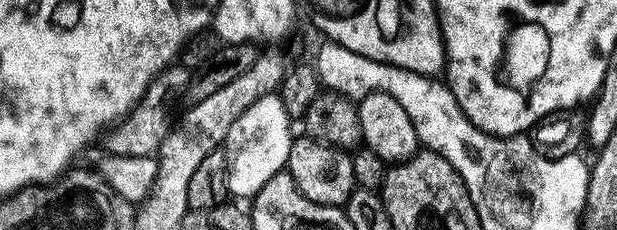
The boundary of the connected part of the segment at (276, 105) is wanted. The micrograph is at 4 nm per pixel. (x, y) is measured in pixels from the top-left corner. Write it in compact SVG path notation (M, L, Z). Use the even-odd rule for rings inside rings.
M280 94L265 95L251 104L231 125L223 144L225 160L229 166L230 196L252 197L271 181L271 177L281 175L289 162L289 150L293 144L294 132L289 132L291 120L281 104Z

